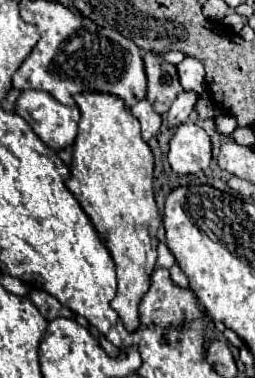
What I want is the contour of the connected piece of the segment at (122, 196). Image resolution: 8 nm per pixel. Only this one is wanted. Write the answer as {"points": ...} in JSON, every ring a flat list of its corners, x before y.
{"points":[[81,93,75,95,77,107,81,111,79,133,73,145,71,177,67,179,67,189,75,195,81,209,91,219,95,231,111,253,117,271,117,295,111,307,121,317,127,331,137,331,139,327,139,303,149,291,151,273,157,259,157,229,161,225,161,215,153,197,153,153,149,145,141,139,141,127,137,119,125,109,125,103,113,95,105,93]]}

